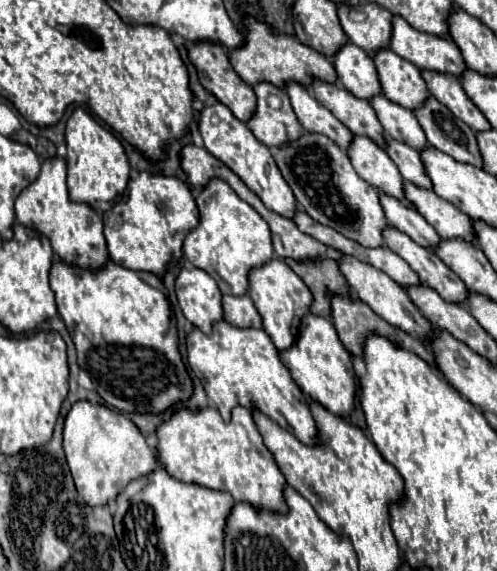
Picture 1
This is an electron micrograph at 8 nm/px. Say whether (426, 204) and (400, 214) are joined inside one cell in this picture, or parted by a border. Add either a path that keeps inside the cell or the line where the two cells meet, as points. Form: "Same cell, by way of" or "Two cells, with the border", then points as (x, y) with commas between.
Two cells, with the border (413, 208), (416, 208), (420, 215), (423, 215), (424, 219), (427, 219), (428, 223), (432, 224), (432, 227), (435, 227), (441, 238)

